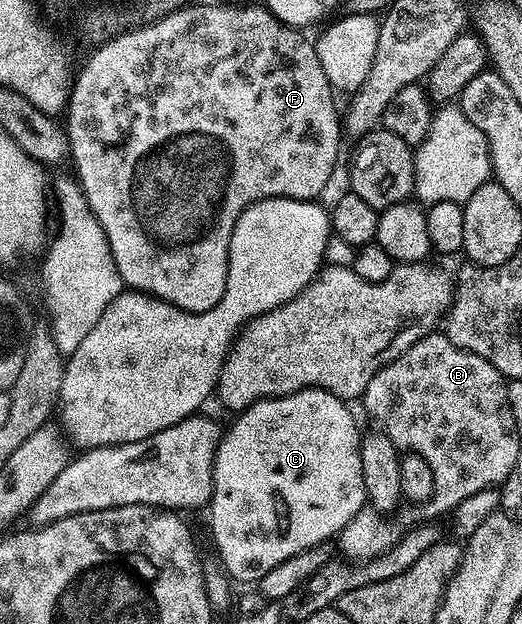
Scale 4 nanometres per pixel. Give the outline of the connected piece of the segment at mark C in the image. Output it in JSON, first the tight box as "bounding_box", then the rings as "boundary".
{"bounding_box":[207,387,367,585],"boundary":[[[306,387],[304,391],[296,391],[290,395],[280,395],[277,399],[261,399],[245,408],[236,416],[237,419],[220,436],[217,450],[213,453],[213,495],[207,504],[209,511],[209,527],[213,530],[213,543],[217,546],[217,555],[221,558],[220,566],[230,580],[237,579],[241,585],[257,585],[261,579],[279,565],[279,561],[287,561],[287,557],[295,557],[295,553],[303,553],[303,549],[311,549],[328,544],[330,540],[341,534],[341,531],[359,513],[367,503],[365,486],[363,485],[363,457],[361,456],[362,428],[357,428],[357,419],[349,412],[350,404],[330,391],[321,387]]]}

